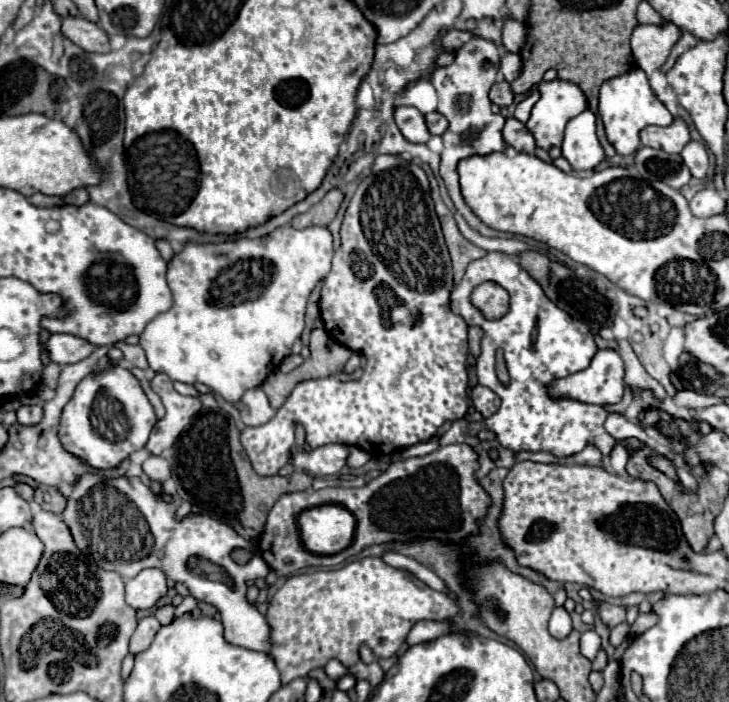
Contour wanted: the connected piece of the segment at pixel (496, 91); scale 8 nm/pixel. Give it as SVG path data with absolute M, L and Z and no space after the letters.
M497 82L497 84L493 84L489 98L497 106L509 106L513 102L513 90L511 90L509 82Z

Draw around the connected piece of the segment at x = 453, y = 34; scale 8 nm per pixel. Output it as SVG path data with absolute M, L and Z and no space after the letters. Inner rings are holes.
M449 30L443 38L441 38L441 52L455 52L459 50L465 42L471 40L471 34L469 32L463 32L463 30Z

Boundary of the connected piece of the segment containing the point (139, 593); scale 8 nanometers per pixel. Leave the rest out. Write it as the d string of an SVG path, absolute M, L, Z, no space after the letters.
M147 568L135 578L125 582L127 604L135 610L147 610L157 604L159 598L167 594L167 578L161 570Z

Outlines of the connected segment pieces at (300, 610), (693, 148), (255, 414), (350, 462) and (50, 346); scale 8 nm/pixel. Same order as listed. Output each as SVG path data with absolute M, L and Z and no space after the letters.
M381 558L355 560L341 570L309 572L287 578L271 596L265 614L271 628L271 654L281 670L281 682L305 678L313 668L331 658L353 666L359 646L369 644L377 658L393 656L419 620L447 620L455 616L457 604L443 592L431 590L413 574L391 568Z
M689 142L683 152L681 152L681 158L685 160L687 168L691 170L691 176L693 178L701 178L705 180L707 178L707 168L709 168L709 156L707 156L707 150L701 142Z
M261 388L247 390L243 394L243 398L235 404L235 408L245 426L261 426L263 422L267 422L267 418L275 416L275 410L271 408L271 404Z
M351 446L349 450L351 450L351 454L349 454L349 458L347 458L347 466L349 466L349 468L361 468L363 464L366 464L370 460L370 454L363 452L363 450L357 448L357 446Z
M51 334L51 338L45 344L45 350L51 362L57 362L63 366L63 364L71 364L87 358L87 354L95 350L95 346L71 334Z

